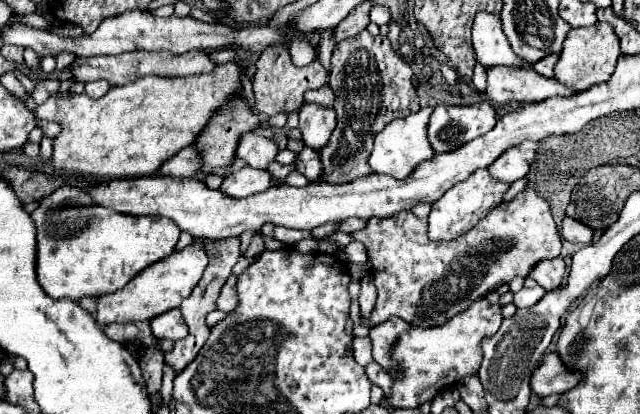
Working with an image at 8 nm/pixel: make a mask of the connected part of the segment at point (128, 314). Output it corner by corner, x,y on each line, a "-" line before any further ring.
193,242
185,250
173,252
171,256
147,266
143,272
139,272
139,276
129,280
127,286
121,288
119,292
103,294
103,296
95,298
97,324
105,326
105,324
113,324
113,322
127,324
127,322
137,322
137,320
151,320
167,310
179,308
181,300
187,298
191,294
191,290
197,286
197,282
201,280
207,262
209,260
207,260
207,254
201,248
201,244

